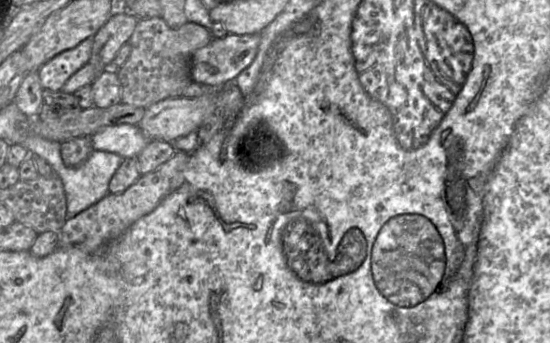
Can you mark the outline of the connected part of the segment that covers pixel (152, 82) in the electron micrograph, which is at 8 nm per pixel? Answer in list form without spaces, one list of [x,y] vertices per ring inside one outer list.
[[[162,17],[140,19],[128,40],[131,47],[129,57],[116,70],[121,85],[121,103],[146,108],[164,99],[182,97],[183,91],[192,82],[190,66],[193,53],[209,44],[212,39],[208,29],[192,22],[187,22],[179,28],[171,28]]]

